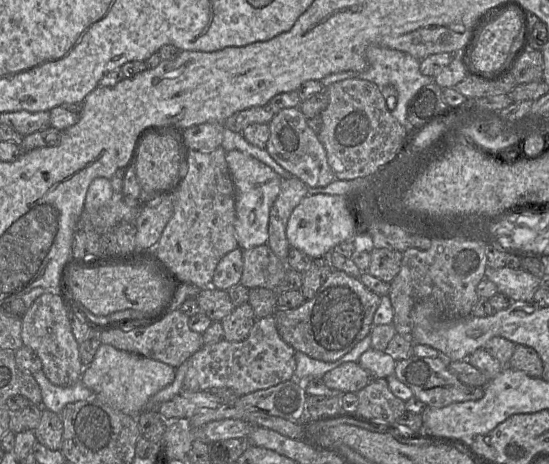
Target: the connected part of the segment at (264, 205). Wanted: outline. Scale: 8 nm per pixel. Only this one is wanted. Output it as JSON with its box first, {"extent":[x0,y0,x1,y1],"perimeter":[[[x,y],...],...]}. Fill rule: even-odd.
{"extent":[226,150,282,250],"perimeter":[[[239,150],[228,151],[226,161],[236,189],[235,233],[238,246],[248,250],[267,244],[270,209],[280,192],[282,178],[267,164]]]}

